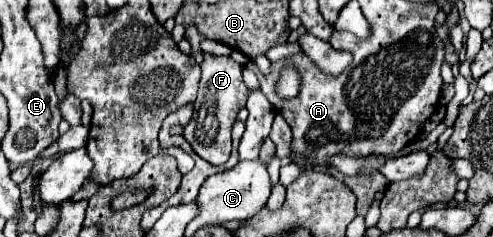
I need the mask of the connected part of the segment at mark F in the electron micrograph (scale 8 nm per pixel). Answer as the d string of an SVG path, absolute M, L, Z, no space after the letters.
M205 52L201 62L201 82L199 94L193 102L195 110L191 122L185 128L175 128L177 134L183 134L193 150L207 160L209 164L225 164L231 154L231 126L241 108L245 108L249 98L249 90L243 82L243 66L235 62L231 56L215 56Z

